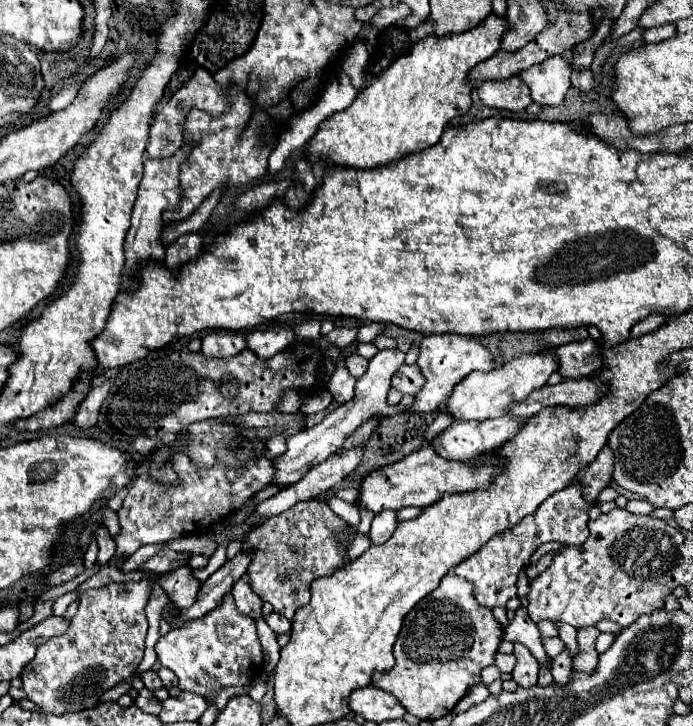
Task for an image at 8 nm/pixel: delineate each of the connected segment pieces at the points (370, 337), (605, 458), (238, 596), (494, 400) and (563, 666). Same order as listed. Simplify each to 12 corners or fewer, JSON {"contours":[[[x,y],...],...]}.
{"contours":[[[364,323],[360,343],[370,343],[386,331],[386,323]],[[610,447],[596,455],[578,475],[588,501],[612,483],[614,455]],[[242,575],[232,595],[240,613],[260,619],[262,599]],[[552,351],[474,371],[446,399],[452,419],[486,421],[524,403]],[[565,648],[552,661],[553,681],[566,685],[573,665]]]}

